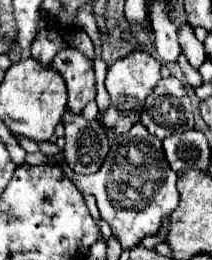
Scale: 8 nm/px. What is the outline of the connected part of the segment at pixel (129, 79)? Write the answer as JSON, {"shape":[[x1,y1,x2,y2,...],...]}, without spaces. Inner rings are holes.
{"shape":[[131,52,125,58,117,60,113,66,109,66,105,88,107,88,109,96,111,96,111,106,103,116,103,124,113,128,113,134,129,132,131,124,135,124,139,120,145,98,153,92,155,84,161,78,159,70,161,70,161,64,147,52]]}

